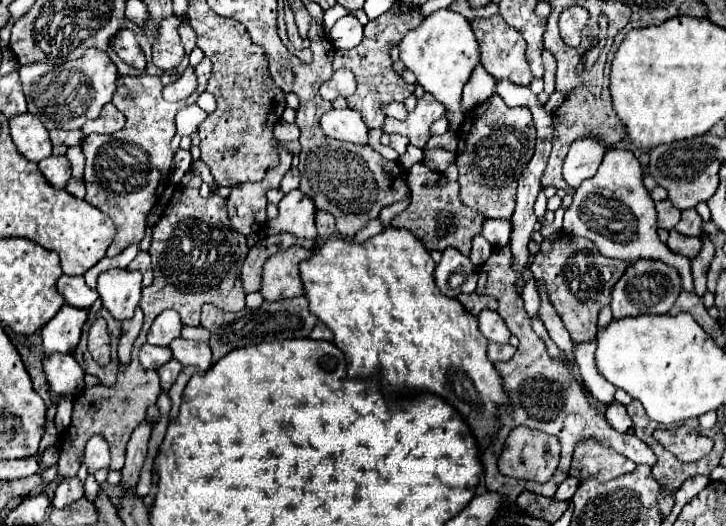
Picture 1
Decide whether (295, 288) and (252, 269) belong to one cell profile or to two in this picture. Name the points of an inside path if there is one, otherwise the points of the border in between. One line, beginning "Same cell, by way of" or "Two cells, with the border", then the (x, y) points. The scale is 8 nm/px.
Two cells, with the border (260, 291), (262, 268), (266, 260), (275, 253), (279, 253), (279, 251), (288, 249), (293, 245), (301, 247)

